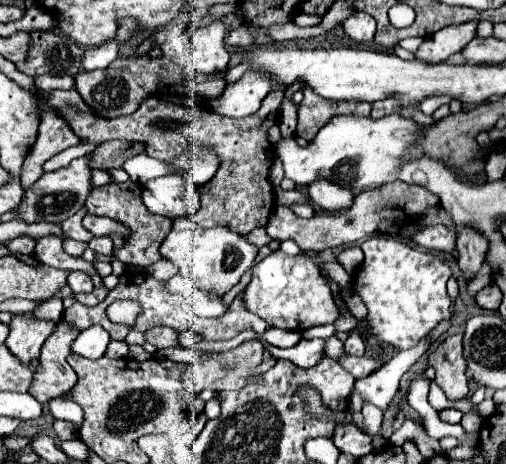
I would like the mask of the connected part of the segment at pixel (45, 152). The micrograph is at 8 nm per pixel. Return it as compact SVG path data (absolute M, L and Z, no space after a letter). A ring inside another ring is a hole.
M46 112L40 122L38 140L34 144L34 150L30 152L28 160L24 160L22 166L22 188L26 190L30 184L34 184L42 176L42 166L46 160L50 160L54 154L80 144L82 140L70 130L70 126L56 114Z

